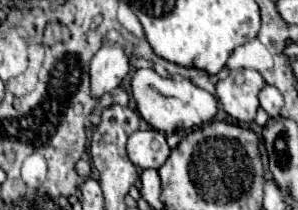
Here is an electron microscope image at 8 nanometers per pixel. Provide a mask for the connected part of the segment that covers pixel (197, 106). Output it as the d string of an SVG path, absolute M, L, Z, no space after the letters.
M141 68L133 74L131 80L131 92L133 92L133 100L137 104L137 112L141 114L141 118L145 122L149 122L155 130L169 134L175 132L185 132L191 128L197 128L209 120L213 120L217 116L217 108L219 102L211 92L205 92L201 88L197 88L191 80L187 78L161 78L155 70L149 68Z

